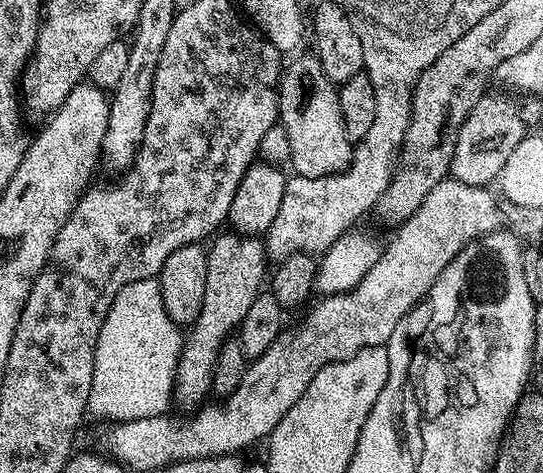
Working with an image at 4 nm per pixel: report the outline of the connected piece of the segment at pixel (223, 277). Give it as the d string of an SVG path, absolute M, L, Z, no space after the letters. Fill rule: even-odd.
M218 234L212 240L213 244L207 247L207 289L203 289L203 309L199 309L199 317L196 323L188 328L181 345L181 355L177 359L177 369L173 373L173 397L172 402L181 407L196 408L202 402L201 398L207 396L213 389L213 366L215 357L219 357L219 349L240 328L243 317L247 317L247 309L255 302L255 297L262 294L261 282L266 282L267 252L264 242L252 235Z

